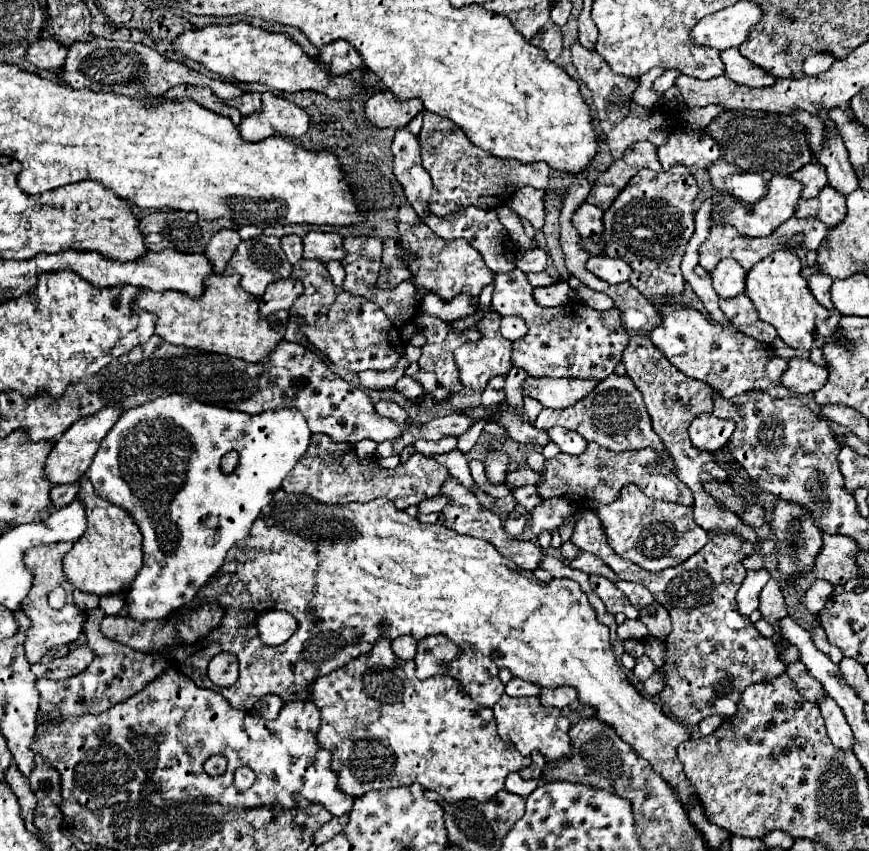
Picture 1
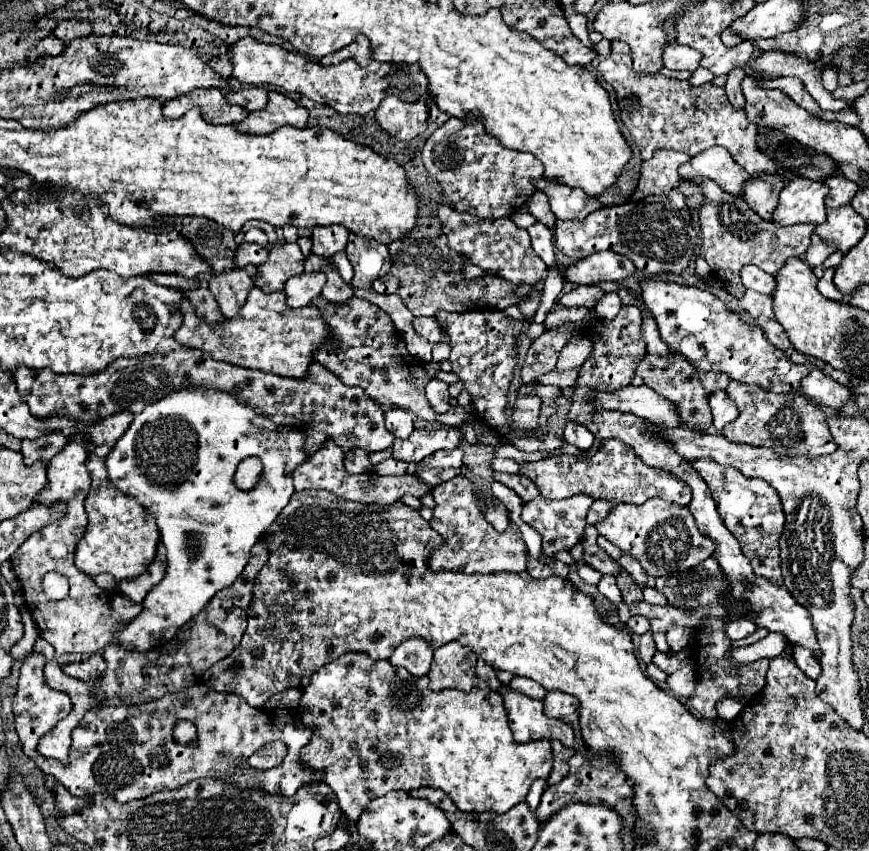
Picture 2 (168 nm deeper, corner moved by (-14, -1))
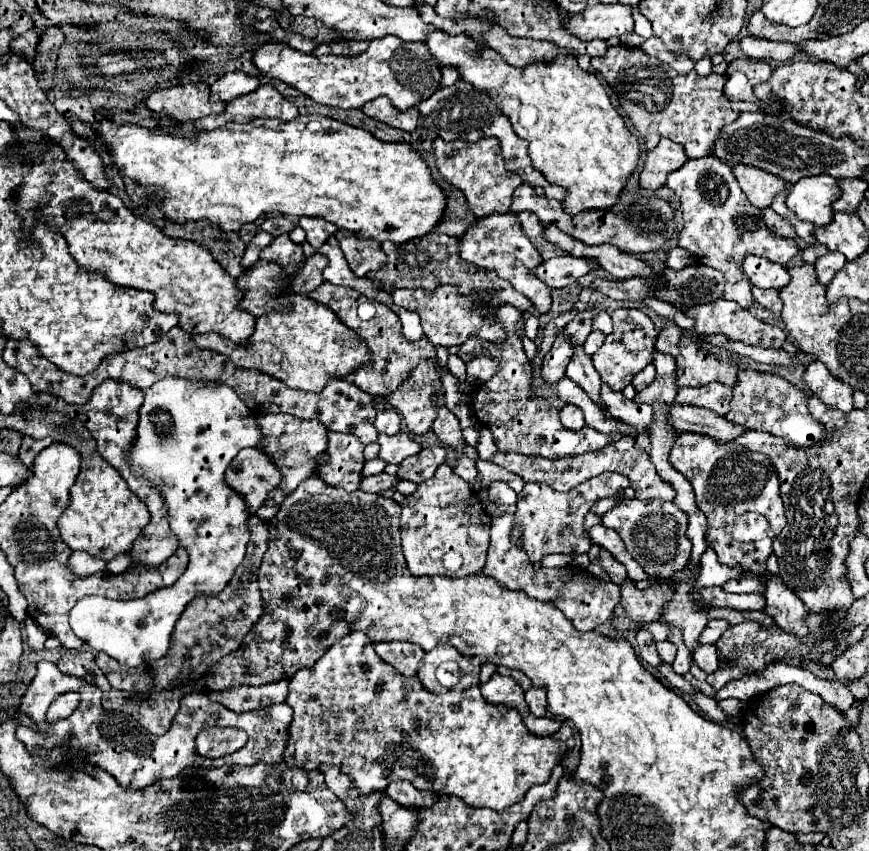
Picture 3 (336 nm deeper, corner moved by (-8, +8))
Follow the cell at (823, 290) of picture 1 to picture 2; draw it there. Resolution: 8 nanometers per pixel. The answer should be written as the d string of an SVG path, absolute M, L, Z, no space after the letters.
M828 267L826 271L824 271L824 277L818 281L818 291L824 295L824 297L828 297L828 299L832 299L832 301L842 301L842 293L840 291L836 291L836 287L834 287L834 283L832 283L832 277L834 277L834 267Z

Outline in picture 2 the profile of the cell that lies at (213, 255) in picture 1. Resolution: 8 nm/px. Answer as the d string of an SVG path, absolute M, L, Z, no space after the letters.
M244 243L236 253L236 267L262 265L266 257L268 257L268 249L266 247L262 247L258 243Z

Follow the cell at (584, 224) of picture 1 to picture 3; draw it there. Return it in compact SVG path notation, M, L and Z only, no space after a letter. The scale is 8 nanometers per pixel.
M456 80L456 84L452 84L450 88L436 90L428 100L420 102L416 108L420 112L420 124L430 128L434 134L438 134L446 142L456 140L456 138L478 140L482 136L496 136L500 140L502 156L506 160L508 170L516 172L522 178L522 182L526 182L530 186L542 186L546 192L546 198L554 198L560 202L566 198L566 194L568 194L566 188L546 182L546 178L532 166L532 162L528 158L528 150L526 150L528 144L514 134L510 122L500 114L496 104L486 94L476 94L476 90L472 90L472 86L468 86L468 82Z

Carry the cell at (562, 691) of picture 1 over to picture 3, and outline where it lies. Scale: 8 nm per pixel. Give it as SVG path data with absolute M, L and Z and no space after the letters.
M530 688L526 692L526 704L534 716L546 716L548 714L548 700L544 688Z

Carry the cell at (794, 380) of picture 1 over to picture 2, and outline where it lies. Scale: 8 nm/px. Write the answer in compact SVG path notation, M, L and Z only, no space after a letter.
M814 369L808 377L804 377L800 387L808 399L832 409L842 409L852 397L850 387L836 383L832 377L824 375L820 369Z

